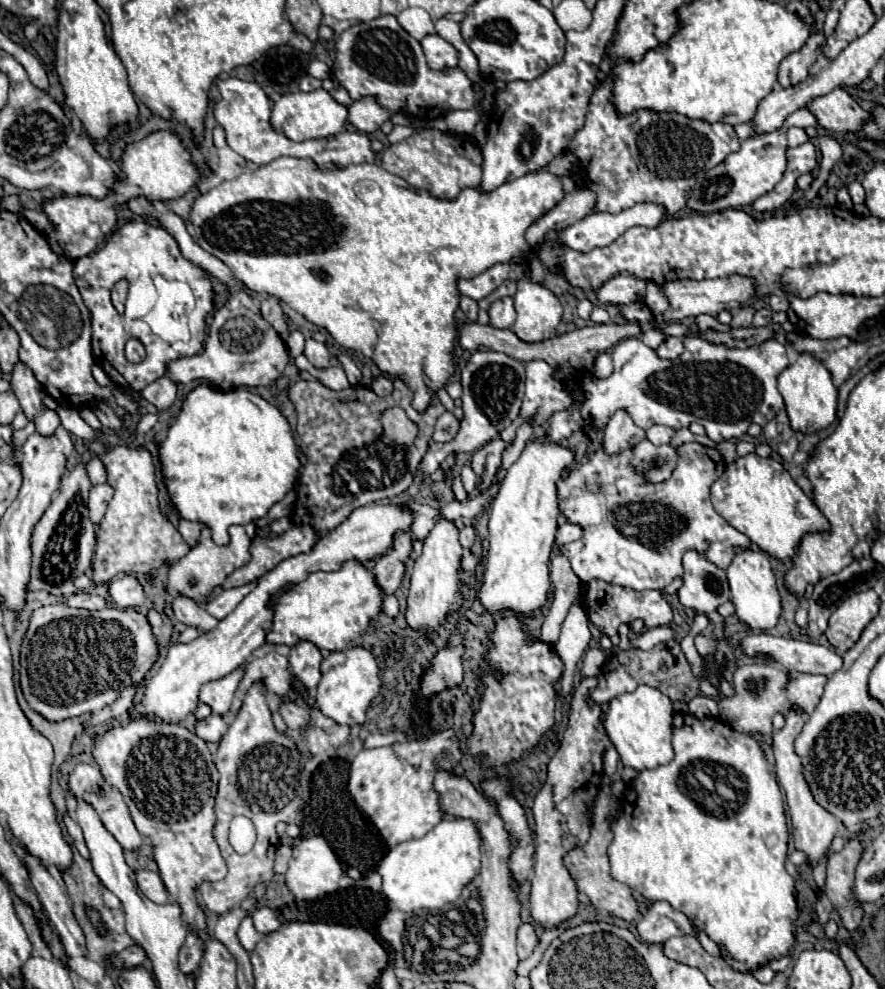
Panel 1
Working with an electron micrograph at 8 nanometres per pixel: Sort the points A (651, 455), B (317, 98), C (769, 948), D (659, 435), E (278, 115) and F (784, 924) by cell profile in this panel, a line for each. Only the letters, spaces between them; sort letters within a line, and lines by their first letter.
A
B E
C F
D

